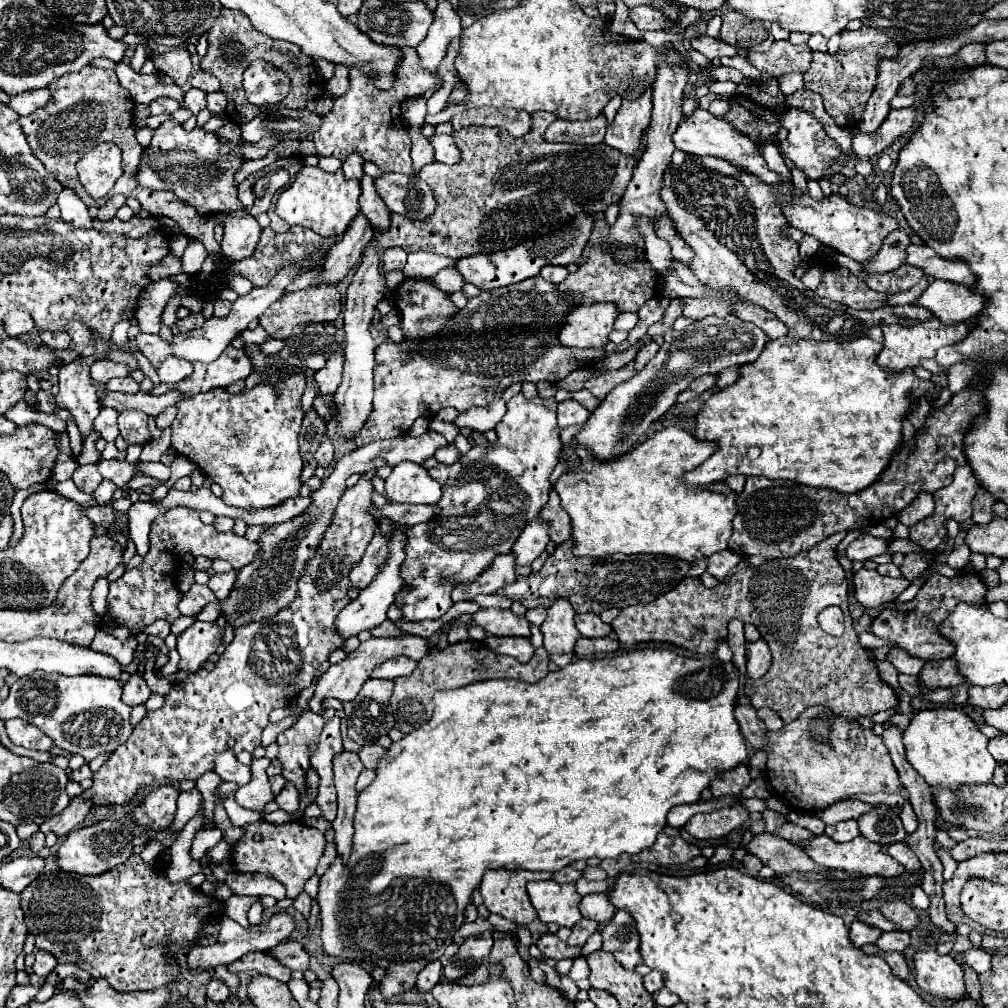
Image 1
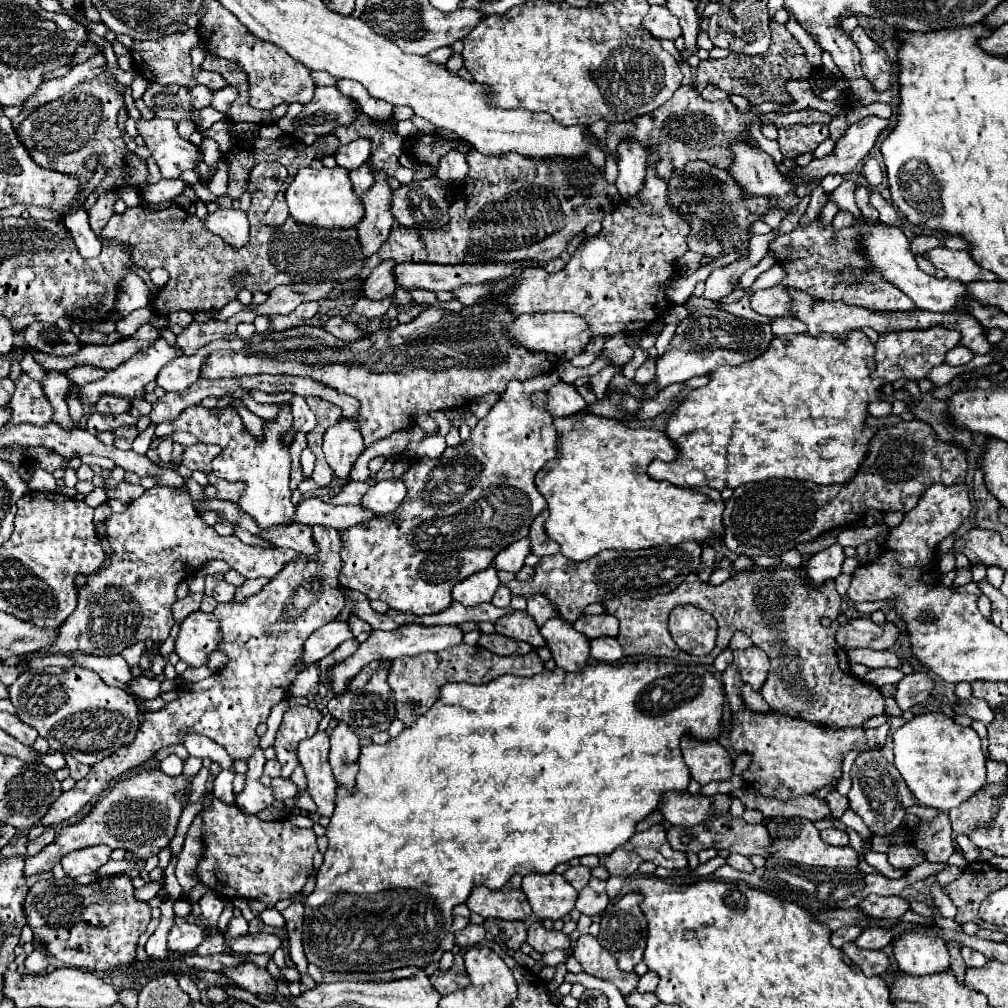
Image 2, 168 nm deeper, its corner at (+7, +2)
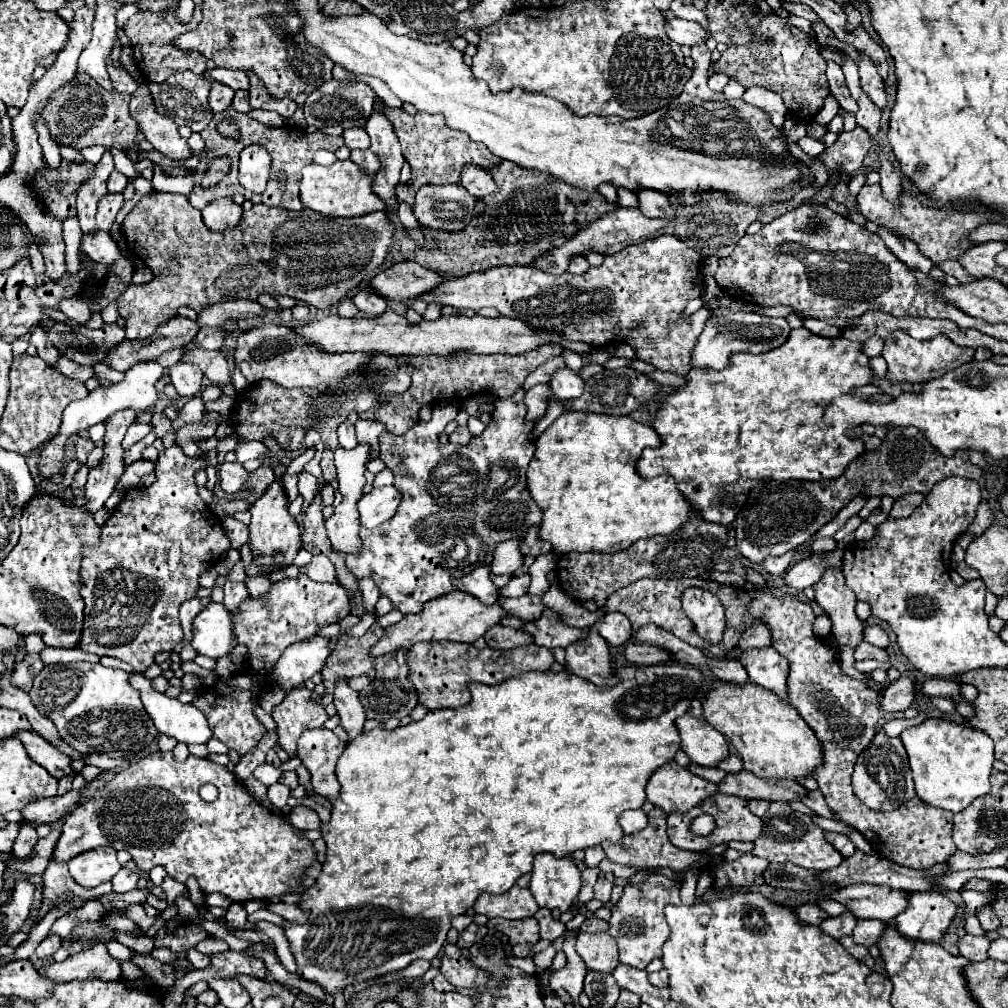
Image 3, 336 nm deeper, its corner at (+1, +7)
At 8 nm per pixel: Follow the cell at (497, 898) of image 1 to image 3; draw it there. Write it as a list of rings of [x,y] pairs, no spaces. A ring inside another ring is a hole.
[[[531,873],[519,877],[517,883],[503,895],[481,893],[481,897],[477,897],[473,905],[475,913],[487,917],[505,917],[505,919],[525,919],[529,915],[535,915],[539,905],[529,891],[529,879]]]

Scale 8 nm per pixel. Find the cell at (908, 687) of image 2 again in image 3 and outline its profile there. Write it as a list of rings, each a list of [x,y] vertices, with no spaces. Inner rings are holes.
[[[899,677],[897,681],[889,683],[885,695],[881,699],[881,707],[889,713],[903,711],[915,701],[915,683],[909,677]]]

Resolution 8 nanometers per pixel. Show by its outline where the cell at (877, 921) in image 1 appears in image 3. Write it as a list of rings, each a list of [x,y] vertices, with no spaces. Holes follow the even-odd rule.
[[[805,903],[805,905],[797,907],[797,915],[799,915],[799,921],[803,921],[807,925],[821,925],[821,921],[825,921],[829,917],[817,903]]]

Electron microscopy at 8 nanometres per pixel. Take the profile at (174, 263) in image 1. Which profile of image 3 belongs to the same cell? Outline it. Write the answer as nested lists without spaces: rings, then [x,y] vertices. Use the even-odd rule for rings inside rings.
[[[153,191],[151,195],[143,197],[137,207],[125,217],[123,221],[123,237],[129,245],[129,251],[139,257],[157,277],[161,291],[167,293],[163,297],[163,303],[151,301],[149,307],[169,305],[173,303],[173,309],[127,309],[129,301],[123,293],[119,297],[119,315],[125,319],[125,337],[127,339],[145,339],[149,337],[155,327],[171,317],[177,315],[175,305],[185,305],[195,309],[197,313],[209,305],[229,301],[229,299],[257,299],[261,293],[269,295],[289,295],[301,301],[307,301],[309,305],[315,305],[317,309],[327,309],[339,303],[351,289],[361,285],[363,281],[369,281],[377,267],[383,263],[389,247],[391,247],[391,235],[393,225],[387,219],[385,211],[361,215],[361,217],[325,217],[319,213],[313,213],[309,209],[301,211],[285,211],[275,209],[267,205],[253,205],[253,211],[249,211],[249,217],[237,227],[237,245],[233,247],[225,243],[223,233],[211,231],[205,227],[201,213],[189,205],[185,195],[179,193],[159,193]]]

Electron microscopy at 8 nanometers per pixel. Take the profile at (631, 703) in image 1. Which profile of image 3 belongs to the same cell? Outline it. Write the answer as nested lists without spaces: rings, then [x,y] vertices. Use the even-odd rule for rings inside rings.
[[[679,663],[659,665],[625,665],[617,667],[615,675],[619,683],[613,687],[597,687],[569,671],[559,673],[523,673],[513,681],[501,685],[469,683],[471,701],[459,709],[437,709],[427,713],[421,721],[411,721],[405,727],[391,731],[373,729],[349,741],[343,755],[337,761],[337,779],[341,793],[333,801],[331,821],[321,827],[321,835],[327,841],[327,859],[319,879],[301,897],[301,907],[309,911],[305,925],[287,923],[285,935],[297,961],[297,975],[327,987],[329,993],[345,989],[349,983],[399,971],[417,959],[433,959],[445,945],[445,935],[451,929],[451,919],[463,915],[473,907],[479,893],[505,893],[521,875],[533,867],[537,853],[553,853],[555,857],[567,857],[579,849],[601,845],[603,841],[619,841],[625,833],[619,825],[619,815],[627,809],[641,809],[647,801],[645,785],[649,777],[671,763],[681,749],[681,737],[675,727],[675,719],[685,715],[695,697],[705,693],[705,677],[697,667],[683,667]]]

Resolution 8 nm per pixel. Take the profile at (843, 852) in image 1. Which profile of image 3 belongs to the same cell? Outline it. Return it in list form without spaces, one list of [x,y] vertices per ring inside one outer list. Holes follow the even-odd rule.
[[[771,803],[767,815],[763,817],[763,833],[755,841],[753,855],[763,857],[773,863],[791,861],[805,869],[833,869],[833,867],[841,865],[841,861],[845,859],[837,853],[837,849],[833,849],[825,841],[821,827],[809,815],[793,811],[791,805],[787,805],[787,803]]]

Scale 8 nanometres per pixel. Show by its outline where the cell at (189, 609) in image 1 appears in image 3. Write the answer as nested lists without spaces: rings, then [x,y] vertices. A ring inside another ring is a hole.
[[[193,597],[193,599],[185,601],[185,603],[179,607],[179,619],[181,619],[181,627],[183,627],[183,635],[185,635],[185,637],[183,637],[183,643],[177,645],[177,651],[191,641],[191,623],[193,623],[195,615],[197,615],[199,611],[203,611],[207,605],[209,605],[209,597],[203,597],[203,599]]]

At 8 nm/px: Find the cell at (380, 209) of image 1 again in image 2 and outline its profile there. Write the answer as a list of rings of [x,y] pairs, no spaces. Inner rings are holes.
[[[367,164],[351,170],[351,172],[349,172],[349,178],[351,178],[351,182],[353,182],[353,190],[355,190],[357,196],[361,196],[361,194],[371,186],[371,182],[375,182],[375,180],[373,180],[373,170],[371,170]]]

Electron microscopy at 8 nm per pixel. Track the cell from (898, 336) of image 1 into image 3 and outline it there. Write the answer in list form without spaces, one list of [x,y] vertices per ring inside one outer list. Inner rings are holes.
[[[899,329],[899,331],[891,331],[885,339],[885,349],[883,349],[883,357],[889,365],[887,369],[887,379],[891,383],[897,381],[909,381],[909,383],[925,383],[929,379],[937,379],[941,375],[945,375],[949,369],[959,367],[967,361],[973,359],[973,349],[969,347],[959,347],[953,345],[953,341],[949,341],[945,335],[937,335],[929,341],[917,341],[913,337],[907,335],[907,331]]]

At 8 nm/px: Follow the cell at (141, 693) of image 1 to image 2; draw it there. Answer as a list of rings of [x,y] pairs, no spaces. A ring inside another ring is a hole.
[[[139,676],[139,678],[135,678],[135,682],[131,682],[131,692],[137,698],[151,700],[151,698],[157,698],[161,694],[161,688],[159,688],[157,680],[151,680],[147,676]]]

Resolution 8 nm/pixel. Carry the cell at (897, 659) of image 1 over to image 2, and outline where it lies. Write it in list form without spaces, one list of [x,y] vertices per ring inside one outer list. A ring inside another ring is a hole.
[[[857,648],[847,652],[851,664],[863,664],[867,668],[899,668],[901,660],[891,650],[867,650]]]

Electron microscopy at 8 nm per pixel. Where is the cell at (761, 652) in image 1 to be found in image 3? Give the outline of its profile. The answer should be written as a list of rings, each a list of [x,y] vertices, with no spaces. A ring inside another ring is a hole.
[[[773,647],[747,649],[741,653],[739,661],[749,673],[751,683],[773,691],[781,699],[787,699],[785,679],[789,673],[789,663],[785,657],[777,653],[777,649]]]

